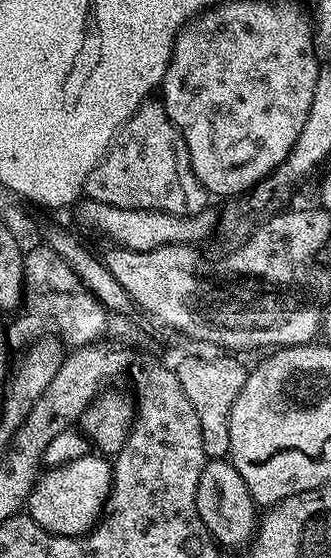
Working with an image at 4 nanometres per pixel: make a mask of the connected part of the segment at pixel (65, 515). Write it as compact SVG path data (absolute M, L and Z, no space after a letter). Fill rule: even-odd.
M98 453L82 455L77 461L69 461L60 467L50 468L46 473L40 474L35 483L31 495L28 496L25 504L26 514L37 525L41 525L49 533L54 535L86 535L103 513L103 507L111 495L111 472L112 464L104 456Z

